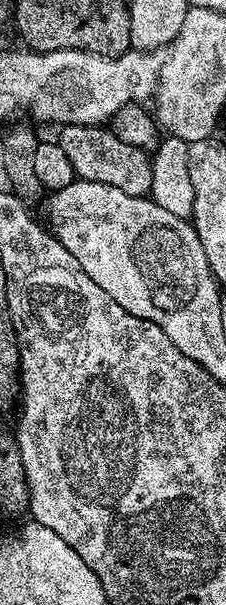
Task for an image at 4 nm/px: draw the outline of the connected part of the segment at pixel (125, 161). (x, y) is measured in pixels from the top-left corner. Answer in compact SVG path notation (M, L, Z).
M69 123L59 128L60 136L58 142L62 153L70 159L73 176L77 179L94 181L102 185L110 185L114 189L122 189L122 193L127 195L147 196L152 187L152 165L150 155L143 147L128 145L122 141L122 137L116 135L115 130L109 129L104 125L89 125L86 123Z

